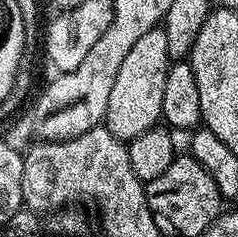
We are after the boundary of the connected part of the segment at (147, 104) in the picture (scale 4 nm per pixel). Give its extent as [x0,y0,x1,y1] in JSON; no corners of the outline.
[104,26,171,141]

